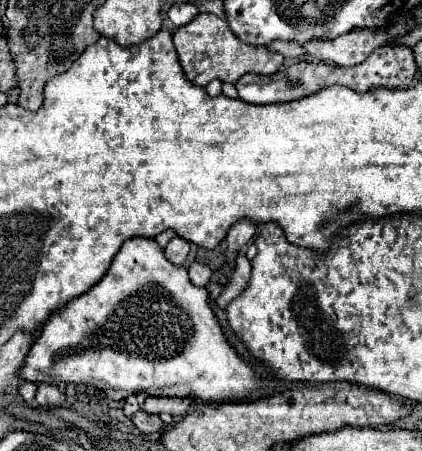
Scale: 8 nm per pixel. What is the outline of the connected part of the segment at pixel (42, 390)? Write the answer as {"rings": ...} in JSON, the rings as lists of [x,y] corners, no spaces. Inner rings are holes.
{"rings":[[[39,384],[37,388],[37,406],[41,408],[63,408],[65,392],[55,384]]]}

